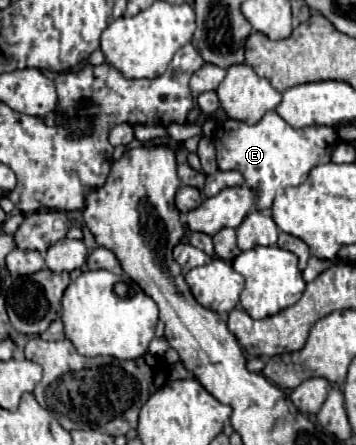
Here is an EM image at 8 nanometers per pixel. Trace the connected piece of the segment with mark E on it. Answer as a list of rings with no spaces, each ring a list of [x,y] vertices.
[[[267,112],[253,126],[239,120],[227,120],[221,124],[213,140],[219,170],[241,172],[245,184],[259,192],[259,204],[257,204],[259,208],[269,208],[275,194],[305,182],[309,170],[319,166],[321,160],[323,164],[327,164],[331,160],[331,152],[337,142],[339,138],[333,128],[323,126],[293,128],[277,112]]]

